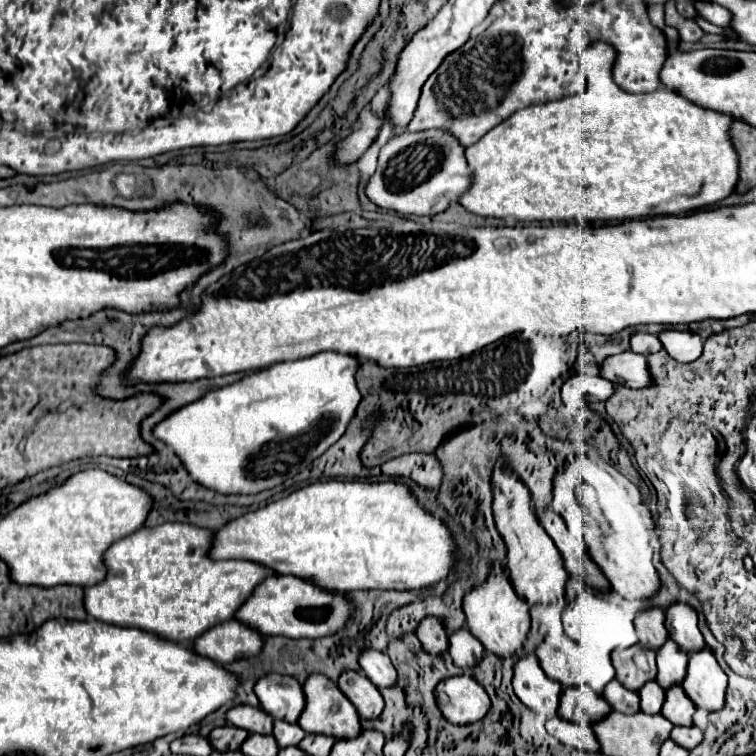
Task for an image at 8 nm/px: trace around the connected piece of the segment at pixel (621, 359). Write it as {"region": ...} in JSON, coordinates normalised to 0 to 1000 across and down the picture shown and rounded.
{"region":[[[836,464],[802,472],[794,483],[794,496],[810,504],[812,509],[823,509],[833,515],[847,515],[860,507],[854,472]]]}

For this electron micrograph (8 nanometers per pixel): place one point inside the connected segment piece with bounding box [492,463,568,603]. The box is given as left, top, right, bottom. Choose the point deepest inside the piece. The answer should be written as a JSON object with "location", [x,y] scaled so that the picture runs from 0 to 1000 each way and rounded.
{"location":[705,758]}

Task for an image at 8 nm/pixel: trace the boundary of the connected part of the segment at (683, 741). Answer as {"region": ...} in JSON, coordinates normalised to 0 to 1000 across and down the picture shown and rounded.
{"region":[[[913,959],[913,962],[892,962],[886,978],[889,978],[892,983],[897,983],[899,988],[907,988],[907,991],[913,993],[913,991],[918,991],[921,985],[929,983],[931,972],[929,972],[929,967],[926,967],[921,959]]]}

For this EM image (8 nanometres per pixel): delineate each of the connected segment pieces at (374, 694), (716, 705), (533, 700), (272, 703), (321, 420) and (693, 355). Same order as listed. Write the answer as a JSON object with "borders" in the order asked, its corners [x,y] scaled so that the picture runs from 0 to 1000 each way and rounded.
{"borders":[[[[455,888],[447,898],[447,909],[466,927],[479,951],[497,951],[508,938],[503,914],[474,888]]],[[[931,856],[923,864],[913,864],[910,869],[910,890],[902,901],[902,911],[923,935],[950,940],[958,935],[963,906],[960,890],[950,880],[939,856]]],[[[696,866],[685,872],[685,877],[680,880],[677,909],[683,922],[698,938],[704,938],[714,954],[735,948],[741,927],[741,903],[725,898],[720,888],[714,888],[709,866]]],[[[354,890],[336,906],[336,917],[344,925],[344,935],[362,951],[392,956],[399,935],[405,933],[399,906],[378,893]]],[[[426,464],[426,467],[413,470],[413,472],[402,472],[402,475],[392,475],[392,478],[373,478],[373,480],[357,483],[354,488],[339,491],[333,496],[328,493],[325,499],[320,499],[312,507],[283,515],[283,517],[275,517],[270,525],[238,538],[235,544],[230,544],[230,549],[222,549],[220,554],[214,554],[201,567],[201,575],[222,589],[222,594],[238,607],[241,618],[251,628],[251,634],[257,639],[267,642],[270,647],[286,649],[291,655],[336,655],[336,652],[344,652],[344,649],[352,649],[352,647],[362,647],[365,642],[373,642],[376,636],[394,628],[402,618],[407,618],[407,612],[413,612],[418,604],[423,604],[431,594],[437,594],[455,575],[455,570],[458,570],[458,565],[460,565],[463,554],[468,552],[468,544],[471,544],[471,538],[476,533],[476,517],[474,517],[471,501],[468,501],[471,485],[474,485],[471,472],[460,472],[460,470],[450,470],[450,467],[439,467],[439,464]]],[[[886,435],[876,438],[870,446],[884,470],[899,480],[913,480],[929,470],[929,448],[921,440]]]]}

